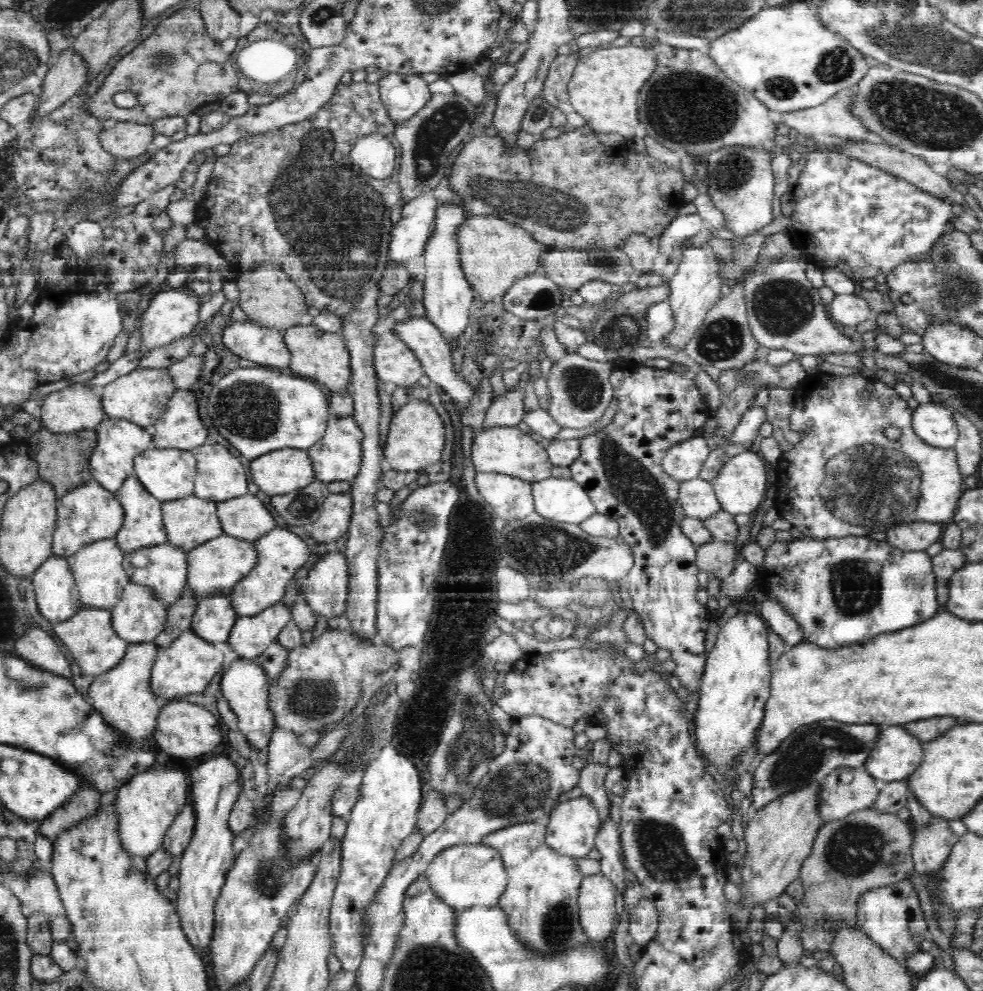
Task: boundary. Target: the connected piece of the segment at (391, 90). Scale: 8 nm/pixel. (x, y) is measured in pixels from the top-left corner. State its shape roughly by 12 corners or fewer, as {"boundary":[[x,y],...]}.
{"boundary":[[384,73],[377,83],[395,125],[432,100],[420,75]]}

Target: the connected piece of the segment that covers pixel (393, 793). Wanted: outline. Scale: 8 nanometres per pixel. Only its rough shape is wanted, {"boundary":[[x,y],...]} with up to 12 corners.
{"boundary":[[379,748],[359,780],[330,910],[344,972],[423,802],[416,765]]}

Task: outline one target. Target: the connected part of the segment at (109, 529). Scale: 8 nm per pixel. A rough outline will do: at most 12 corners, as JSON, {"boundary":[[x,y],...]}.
{"boundary":[[86,481],[59,499],[52,556],[115,538],[123,508]]}

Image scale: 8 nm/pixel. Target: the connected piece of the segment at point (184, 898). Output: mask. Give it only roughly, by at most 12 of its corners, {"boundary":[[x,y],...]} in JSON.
{"boundary":[[222,750],[190,772],[197,825],[179,869],[177,913],[208,950],[234,862],[240,771]]}

